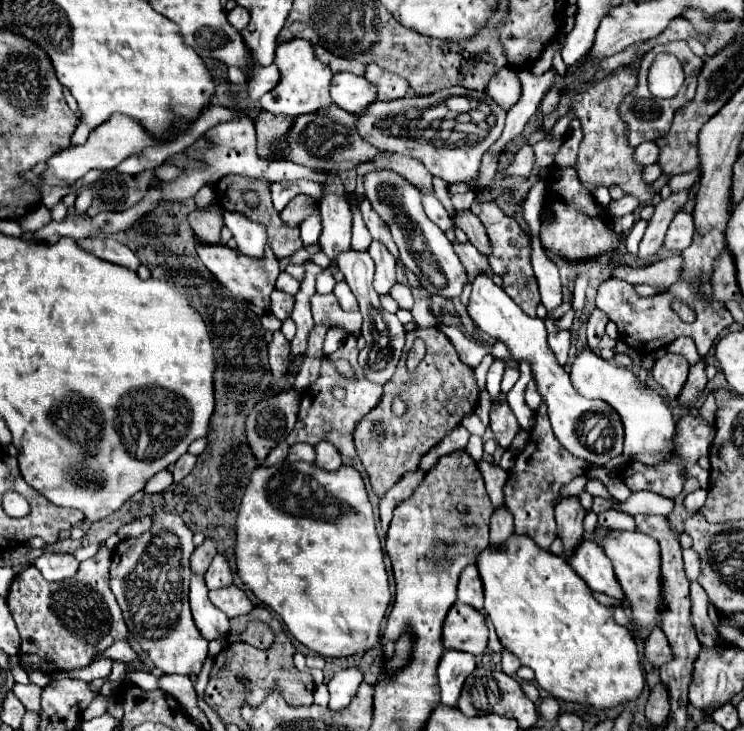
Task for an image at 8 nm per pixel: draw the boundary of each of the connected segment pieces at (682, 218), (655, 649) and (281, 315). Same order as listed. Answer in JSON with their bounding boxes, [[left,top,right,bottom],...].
[[663,212,693,252],[643,626,671,668],[269,290,293,320]]

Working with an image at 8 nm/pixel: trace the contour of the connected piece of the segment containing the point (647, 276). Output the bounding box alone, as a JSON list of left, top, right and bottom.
[611,254,681,290]

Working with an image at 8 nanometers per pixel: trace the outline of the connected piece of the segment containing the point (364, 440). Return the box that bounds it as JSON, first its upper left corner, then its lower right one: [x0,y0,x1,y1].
[355,328,479,496]

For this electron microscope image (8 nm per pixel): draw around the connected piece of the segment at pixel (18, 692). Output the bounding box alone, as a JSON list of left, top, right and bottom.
[13,684,43,714]

